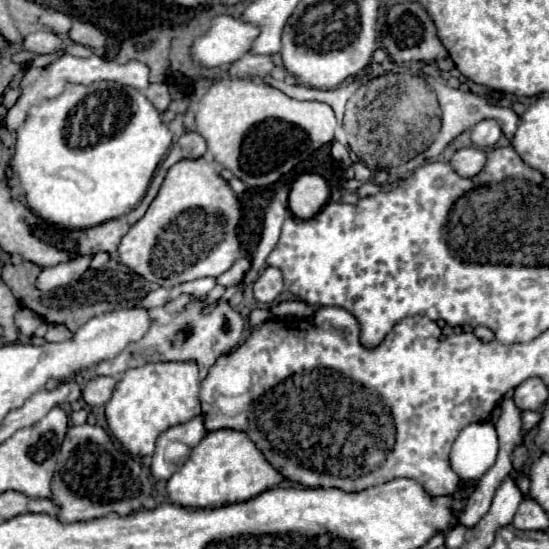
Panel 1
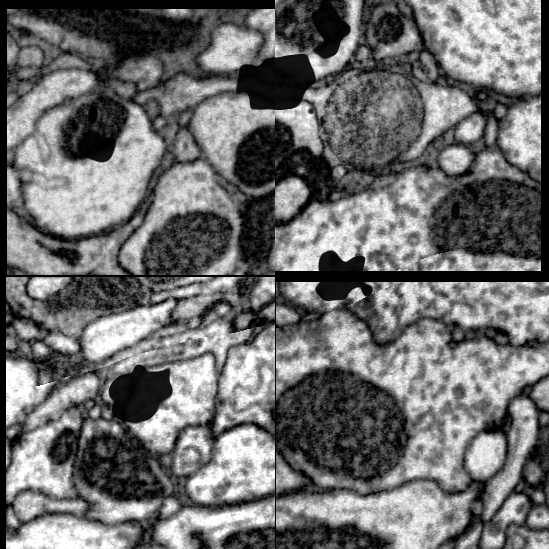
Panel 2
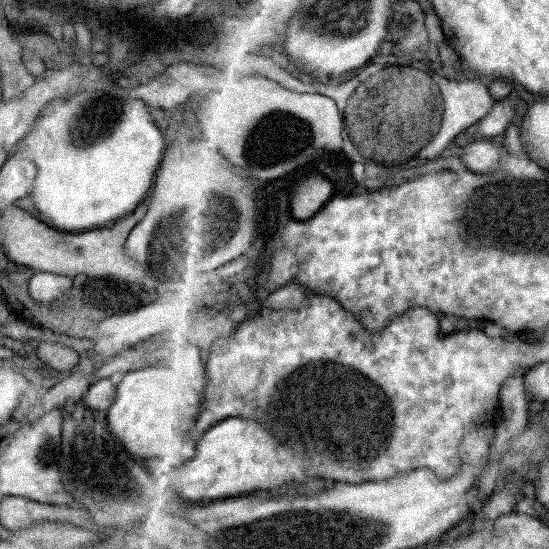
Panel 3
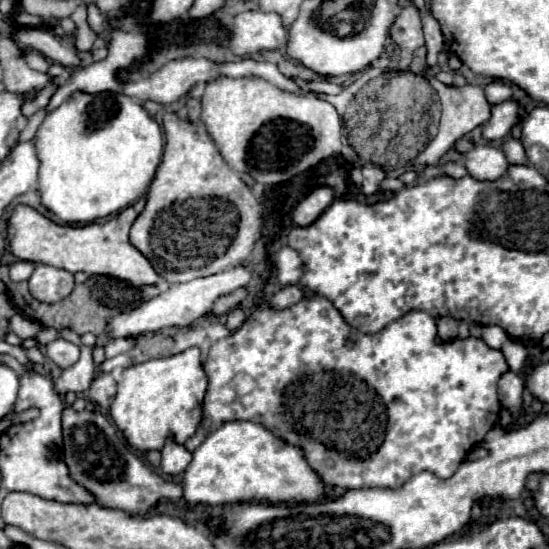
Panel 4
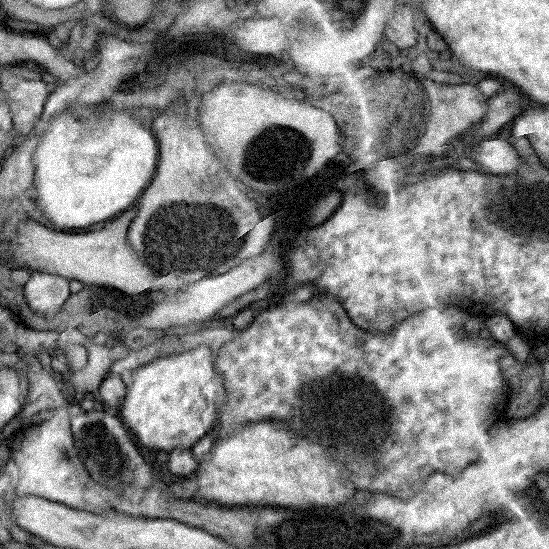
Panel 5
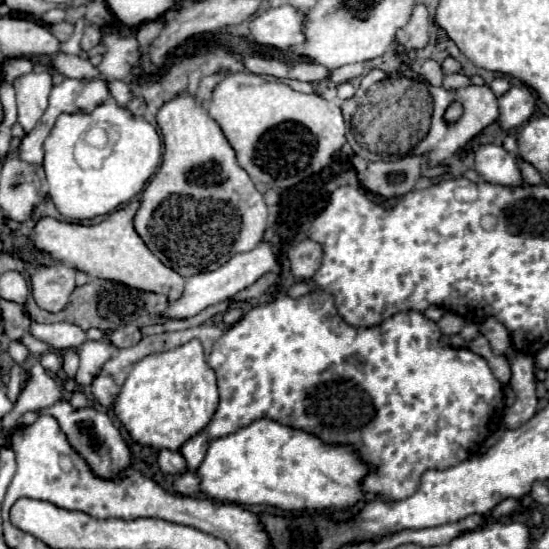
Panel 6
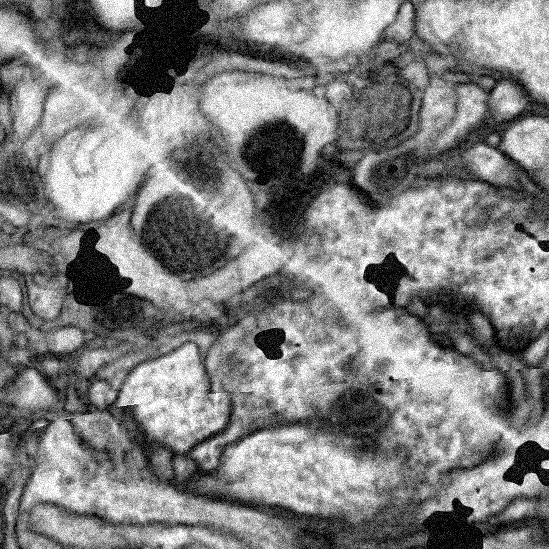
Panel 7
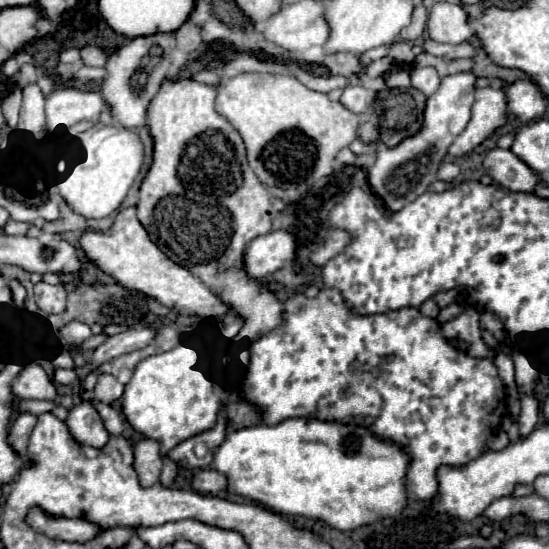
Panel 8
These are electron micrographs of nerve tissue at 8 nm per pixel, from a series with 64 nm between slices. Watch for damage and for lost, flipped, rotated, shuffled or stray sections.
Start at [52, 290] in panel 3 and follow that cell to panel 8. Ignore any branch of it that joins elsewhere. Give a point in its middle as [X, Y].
[51, 299]

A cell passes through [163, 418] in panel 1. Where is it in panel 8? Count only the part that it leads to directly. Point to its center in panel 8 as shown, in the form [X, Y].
[170, 397]

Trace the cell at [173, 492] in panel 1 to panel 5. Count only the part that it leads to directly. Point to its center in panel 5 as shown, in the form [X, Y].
[261, 466]

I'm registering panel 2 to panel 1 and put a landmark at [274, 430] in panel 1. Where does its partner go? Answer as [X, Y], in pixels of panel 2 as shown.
[286, 434]

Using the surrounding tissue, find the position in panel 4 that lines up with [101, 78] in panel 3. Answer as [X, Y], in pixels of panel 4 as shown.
[102, 73]

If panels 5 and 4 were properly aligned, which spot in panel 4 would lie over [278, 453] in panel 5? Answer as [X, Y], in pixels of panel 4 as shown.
[269, 451]

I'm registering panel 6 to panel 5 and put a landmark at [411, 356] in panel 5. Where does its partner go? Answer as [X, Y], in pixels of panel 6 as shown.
[402, 354]

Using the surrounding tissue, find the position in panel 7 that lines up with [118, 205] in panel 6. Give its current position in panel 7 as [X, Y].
[113, 210]

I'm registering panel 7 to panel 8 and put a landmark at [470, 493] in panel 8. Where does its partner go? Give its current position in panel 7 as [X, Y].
[484, 496]

